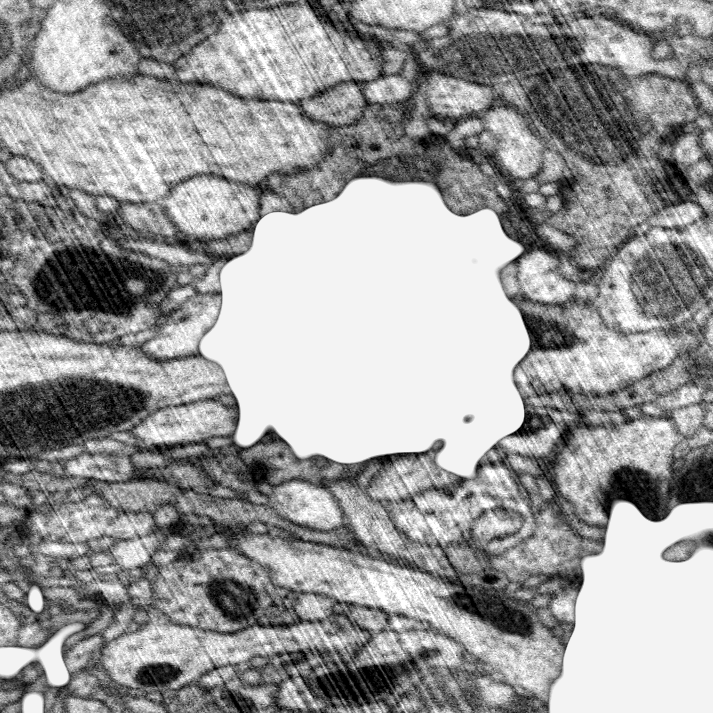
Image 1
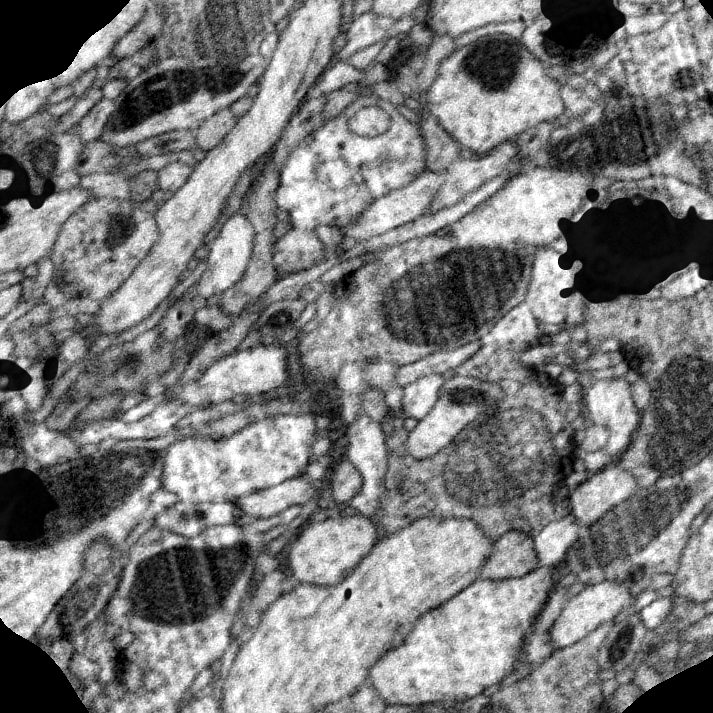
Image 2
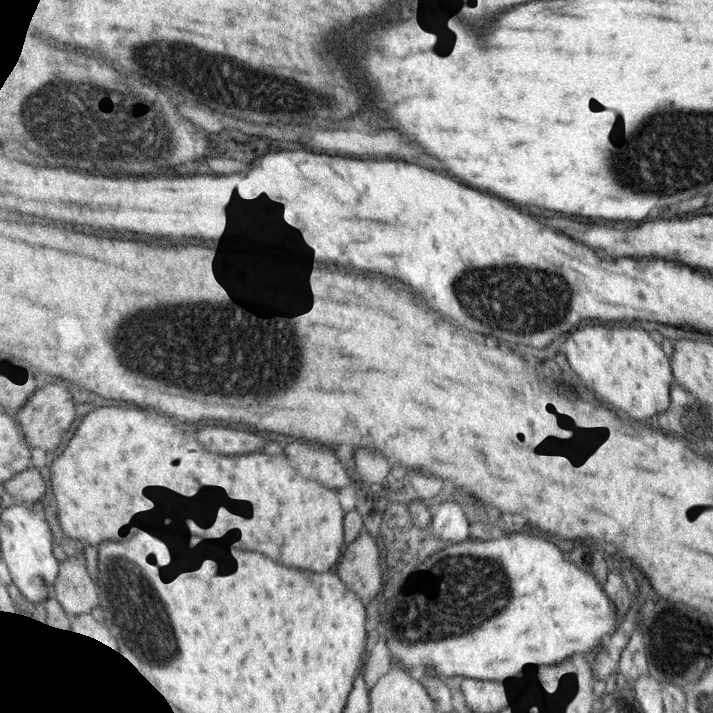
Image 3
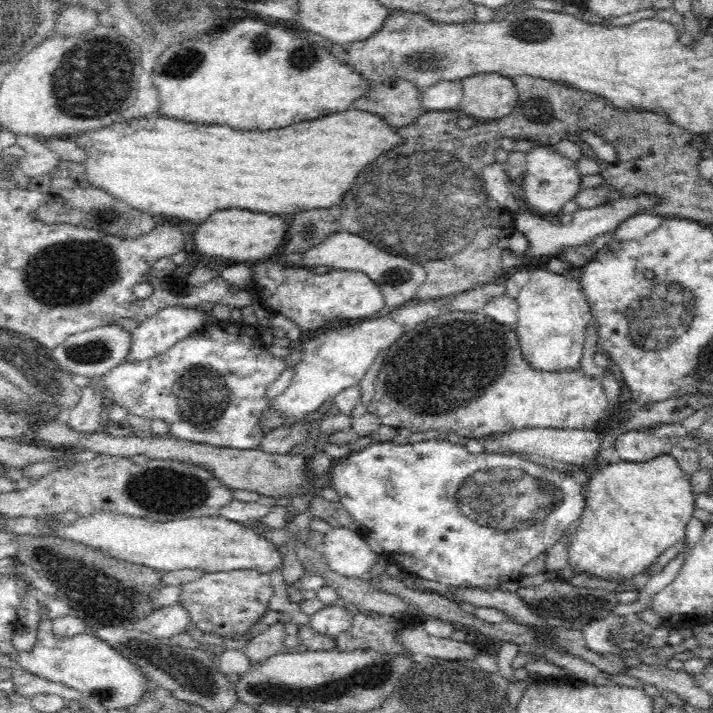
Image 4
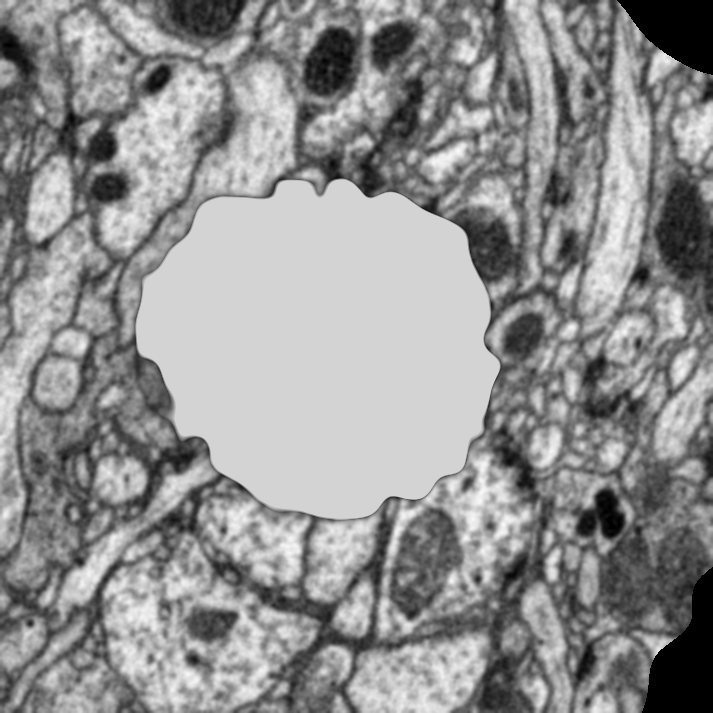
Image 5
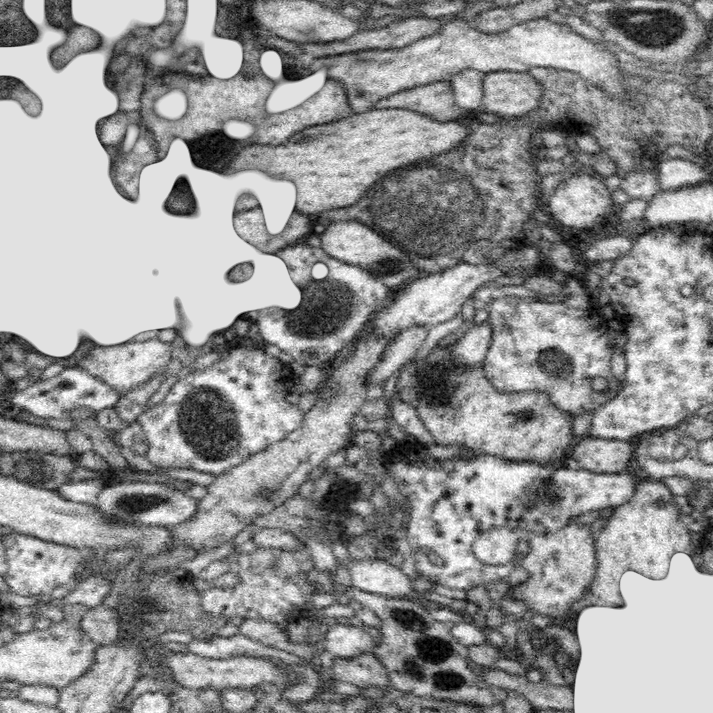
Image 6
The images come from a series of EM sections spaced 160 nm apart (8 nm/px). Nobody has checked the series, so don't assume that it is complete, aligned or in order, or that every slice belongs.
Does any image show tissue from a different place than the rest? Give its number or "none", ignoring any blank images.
3

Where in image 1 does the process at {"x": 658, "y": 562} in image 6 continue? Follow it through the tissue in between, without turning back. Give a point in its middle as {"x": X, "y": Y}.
{"x": 618, "y": 476}

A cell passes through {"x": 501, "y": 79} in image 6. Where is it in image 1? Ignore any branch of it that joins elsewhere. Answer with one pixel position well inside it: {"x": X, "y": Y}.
{"x": 455, "y": 99}

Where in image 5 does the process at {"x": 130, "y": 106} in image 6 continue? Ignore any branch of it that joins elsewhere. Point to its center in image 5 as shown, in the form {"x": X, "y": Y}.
{"x": 143, "y": 34}

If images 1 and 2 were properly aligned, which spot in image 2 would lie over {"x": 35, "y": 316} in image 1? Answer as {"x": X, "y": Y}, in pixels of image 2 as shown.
{"x": 125, "y": 582}

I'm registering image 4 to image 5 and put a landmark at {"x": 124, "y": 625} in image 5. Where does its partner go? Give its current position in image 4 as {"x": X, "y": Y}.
{"x": 695, "y": 254}

